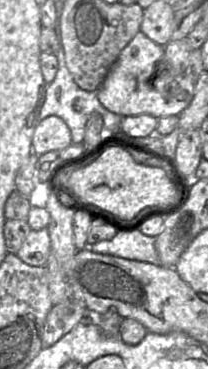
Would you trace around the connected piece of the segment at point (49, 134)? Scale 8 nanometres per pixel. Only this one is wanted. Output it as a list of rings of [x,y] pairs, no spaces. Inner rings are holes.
[[[55,115],[40,120],[32,138],[33,152],[38,156],[53,150],[64,150],[72,143],[69,127]]]

